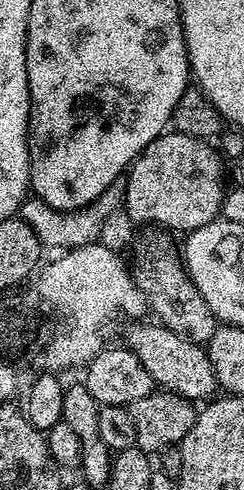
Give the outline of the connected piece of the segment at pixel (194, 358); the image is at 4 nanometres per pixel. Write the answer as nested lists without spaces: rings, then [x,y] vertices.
[[[137,320],[130,326],[133,327],[129,330],[127,348],[135,352],[135,356],[139,356],[143,368],[151,372],[154,383],[160,389],[170,390],[173,394],[190,400],[208,399],[218,389],[217,377],[204,345],[183,340],[183,336],[153,320]]]

